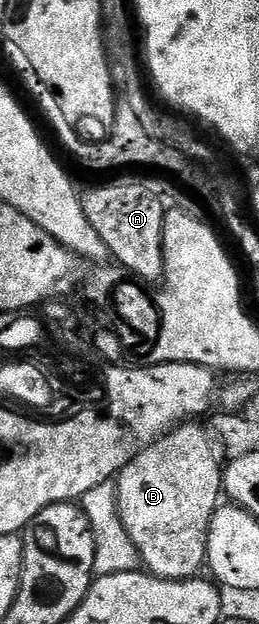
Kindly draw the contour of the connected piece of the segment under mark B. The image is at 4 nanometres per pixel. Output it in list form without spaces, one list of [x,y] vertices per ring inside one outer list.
[[[183,422],[171,428],[170,431],[159,438],[155,444],[144,449],[143,452],[141,452],[140,455],[123,470],[123,472],[119,472],[116,477],[119,517],[123,522],[124,530],[127,531],[128,538],[135,544],[141,567],[149,572],[150,575],[159,576],[165,580],[189,580],[197,577],[199,573],[201,573],[198,572],[201,568],[203,571],[204,565],[206,564],[206,539],[210,533],[210,523],[214,517],[214,511],[220,506],[221,500],[218,499],[223,499],[224,496],[224,489],[222,487],[222,473],[224,468],[221,463],[218,465],[219,453],[212,443],[211,433],[207,431],[207,429],[206,433],[198,424],[201,423]]]

